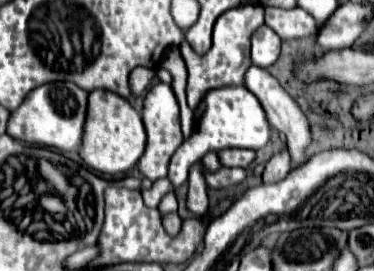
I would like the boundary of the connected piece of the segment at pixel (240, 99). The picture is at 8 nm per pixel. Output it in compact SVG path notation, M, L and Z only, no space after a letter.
M230 86L222 90L210 90L206 98L202 100L202 112L200 122L194 128L194 134L182 142L182 146L174 152L170 166L168 166L168 178L174 186L174 192L186 184L188 180L188 168L202 160L202 156L208 150L224 150L224 148L250 148L260 150L270 142L270 124L266 118L266 112L258 98L246 88L246 86Z

